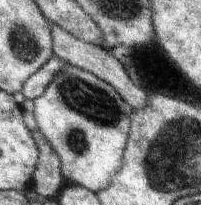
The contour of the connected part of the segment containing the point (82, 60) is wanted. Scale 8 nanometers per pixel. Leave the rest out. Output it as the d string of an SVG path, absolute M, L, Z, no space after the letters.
M51 22L50 29L53 35L52 51L54 52L55 57L65 63L73 65L74 67L79 67L88 73L94 74L97 78L110 84L133 110L141 110L147 106L148 92L144 91L139 85L136 86L131 81L131 78L127 75L127 71L125 71L125 67L113 57L109 50L79 40L72 34L69 34L66 30L63 30L60 26Z

